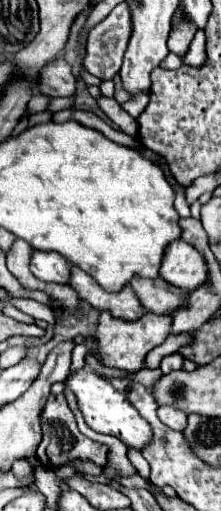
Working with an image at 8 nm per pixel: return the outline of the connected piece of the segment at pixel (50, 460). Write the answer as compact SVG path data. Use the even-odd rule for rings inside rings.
M49 394L47 406L43 406L41 414L41 428L43 428L43 440L35 452L35 458L45 466L45 468L57 468L69 460L93 460L97 466L105 466L107 462L107 446L89 440L77 430L75 416L65 400L65 394Z

